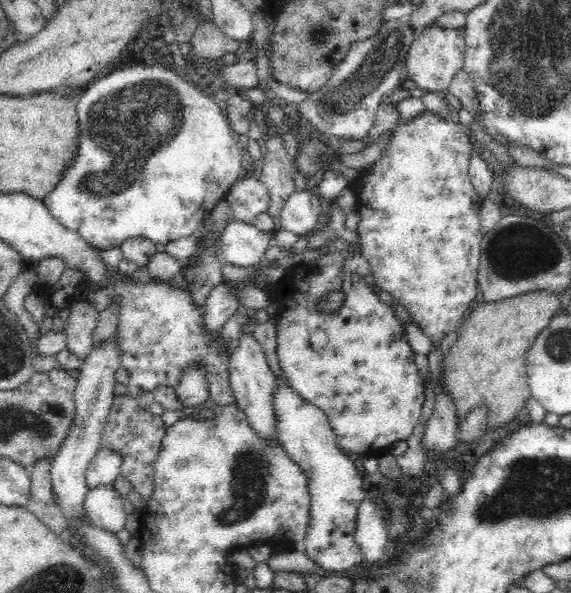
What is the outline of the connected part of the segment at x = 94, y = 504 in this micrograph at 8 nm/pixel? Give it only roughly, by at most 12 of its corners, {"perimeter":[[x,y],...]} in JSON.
{"perimeter":[[112,486],[88,489],[89,522],[117,535],[125,527],[124,498]]}

